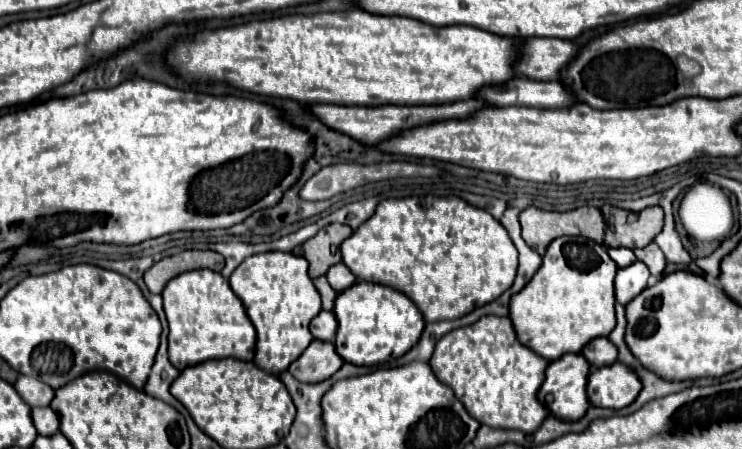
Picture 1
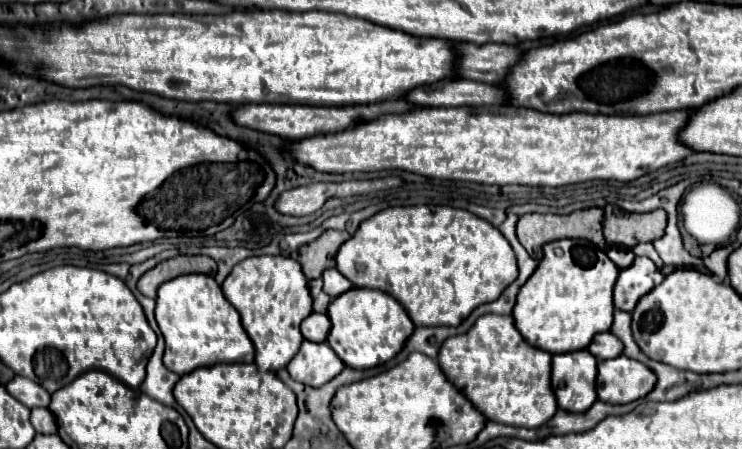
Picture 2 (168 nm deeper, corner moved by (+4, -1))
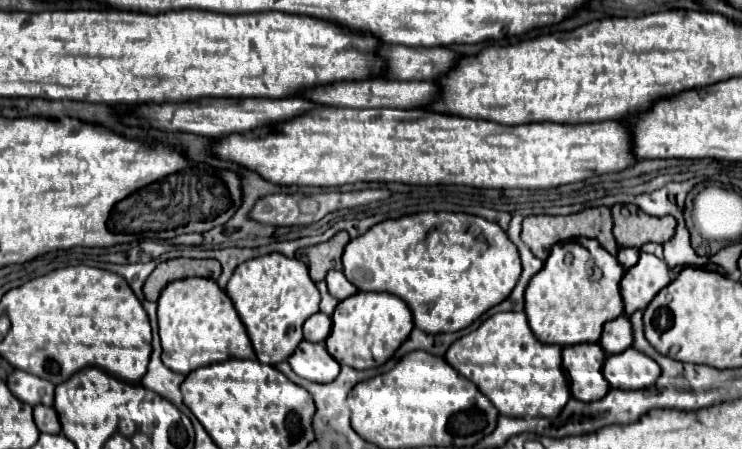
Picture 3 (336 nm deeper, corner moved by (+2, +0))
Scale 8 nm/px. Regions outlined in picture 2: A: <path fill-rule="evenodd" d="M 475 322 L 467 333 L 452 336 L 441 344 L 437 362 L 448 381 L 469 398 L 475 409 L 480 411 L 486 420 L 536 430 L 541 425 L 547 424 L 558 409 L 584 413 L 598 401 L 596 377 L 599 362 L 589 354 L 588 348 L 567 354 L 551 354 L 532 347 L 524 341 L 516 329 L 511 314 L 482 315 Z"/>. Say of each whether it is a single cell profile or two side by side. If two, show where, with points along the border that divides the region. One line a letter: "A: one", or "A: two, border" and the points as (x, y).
A: two, border (553, 354), (549, 380), (552, 394), (559, 408)

